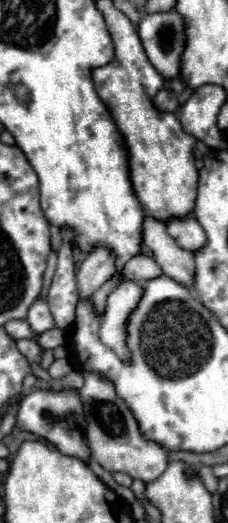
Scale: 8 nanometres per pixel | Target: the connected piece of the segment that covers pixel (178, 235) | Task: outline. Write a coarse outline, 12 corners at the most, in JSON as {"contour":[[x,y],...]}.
{"contour":[[193,216],[167,222],[179,248],[197,252],[207,242]]}

